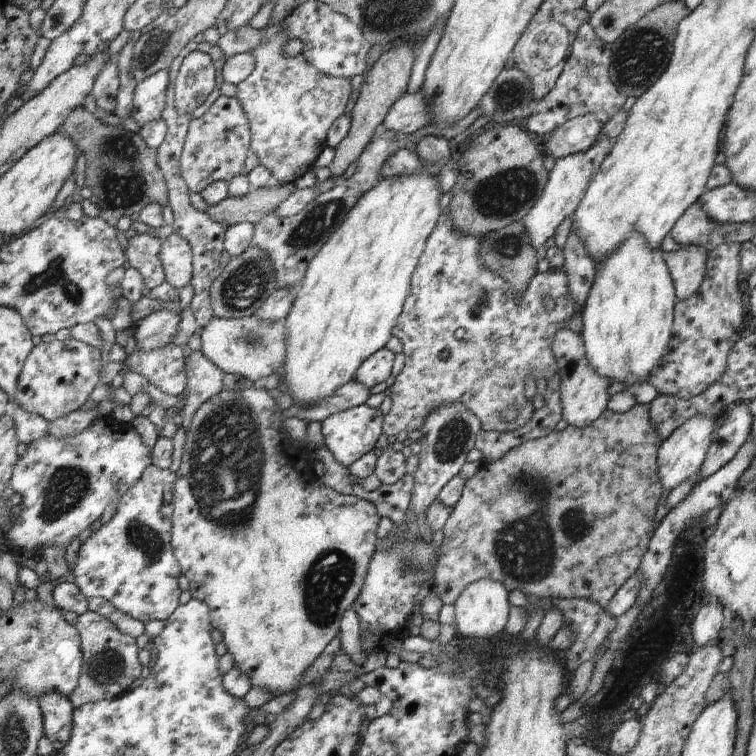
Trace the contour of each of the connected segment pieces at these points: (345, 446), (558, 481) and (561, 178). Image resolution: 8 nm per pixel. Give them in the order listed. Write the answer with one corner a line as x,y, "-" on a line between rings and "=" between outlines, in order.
363,404
333,414
323,422
321,432
325,436
325,448
331,452
333,460
349,470
351,464
373,450
375,440
381,434
381,414
=
633,404
623,414
613,414
613,412
605,410
605,412
601,412
601,416
597,420
593,420
593,424
587,424
583,428
565,426
561,432
551,432
545,438
529,440
517,448
511,448
503,458
491,462
481,472
477,472
475,476
465,480
461,498
457,500
455,508
451,510
443,530
441,530
443,540
441,540
441,548
439,548
439,556
437,556
437,564
435,564
435,578
433,578
431,592
437,594
437,598
441,600
443,606
455,606
457,596
463,592
463,588
467,584
477,582
477,580
495,580
507,592
519,590
523,596
529,596
531,600
579,598
579,600
597,604
601,610
605,610
609,600
613,600
613,594
627,582
627,578
633,572
637,572
639,562
641,562
643,554
647,552
649,540
655,532
653,518
655,518
655,510
659,506
659,498
663,492
663,488
659,486
659,480
657,480
657,450
659,450
659,446
661,446
661,438
657,436
657,432
653,430
653,424
649,420
649,404
=
599,132
597,138
593,140
593,144
587,148
587,152
577,152
577,154
573,154
573,156
565,156
565,158
555,160
555,166
553,166
553,170
551,170
549,176
547,176
547,182
545,182
545,186
543,186
543,192
541,192
539,200
531,206
531,210
529,210
529,212
525,214
525,218
521,220
521,226
523,226
523,230
527,232
529,244
531,244
533,250
541,248
541,246
547,242
547,238
555,236
557,226
559,226
565,218
571,218
571,216
573,216
573,212
575,212
577,206
579,206
579,200
581,200
583,194
585,194
589,176
593,176
593,172
597,170
597,166
601,164
601,160
609,154
611,146
613,146
613,142
607,140
607,138
603,136
603,132

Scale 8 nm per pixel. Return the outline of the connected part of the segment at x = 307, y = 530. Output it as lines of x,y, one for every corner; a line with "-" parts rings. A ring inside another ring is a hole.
247,388
239,392
223,390
217,394
217,398
211,398
207,404
203,404
197,414
193,416
193,424
187,432
187,444
185,444
185,454
183,454
183,464
177,472
177,488
175,488
175,500
173,500
173,550
177,554
177,562
181,562
181,568
185,570
183,576
191,584
191,596
193,600
201,600
209,606
213,614
213,628
223,634
223,642
229,648
229,654
235,658
235,668
249,676
253,688
267,688
269,692
279,696
289,696
289,692
297,692
301,688
301,680
309,674
313,664
321,660
321,654
333,640
337,640
341,618
345,610
353,610
353,604
361,598
361,592
365,588
365,580
369,576
369,564
373,562
373,556
377,554
377,548
381,548
381,542
375,536
375,526
377,526
377,512
375,508
349,494
343,496
341,492
323,486
323,482
315,476
313,472
313,460
307,458
307,448
297,448
293,446
293,434
287,434
283,430
283,412
277,408
275,398
269,394
269,390
261,388
-
227,504
239,504
235,510
233,506

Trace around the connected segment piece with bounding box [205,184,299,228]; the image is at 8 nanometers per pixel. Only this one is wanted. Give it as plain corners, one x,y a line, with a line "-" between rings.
277,184
253,190
247,196
231,196
215,206
207,204
205,214
225,228
233,228
237,224
257,226
261,220
265,220
265,216
275,216
277,208
281,208
281,204
285,204
285,200
289,200
297,190
297,184

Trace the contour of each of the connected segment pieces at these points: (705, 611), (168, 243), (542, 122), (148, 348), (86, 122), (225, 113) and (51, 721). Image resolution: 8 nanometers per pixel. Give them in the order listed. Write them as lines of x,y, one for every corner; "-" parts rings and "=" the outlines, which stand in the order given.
711,600
707,606
703,606
691,626
691,640
693,648
695,646
705,646
705,644
717,644
721,636
721,622
723,622
723,610
721,606
=
171,234
169,238
163,240
161,264
165,266
165,272
167,272
167,284
177,288
179,292
187,284
193,284
195,256
189,242
183,236
=
581,24
575,32
569,56
563,62
563,72
557,76
555,86
537,102
533,114
525,118
527,132
545,138
567,120
573,120
585,114
595,114
597,120
605,124
611,116
623,110
623,104
627,98
623,98
623,94
617,92
617,88
611,84
609,64
611,64
611,46
601,42
593,34
589,24
=
157,310
149,318
135,322
133,332
137,340
137,348
143,352
153,352
167,344
173,344
173,336
177,336
177,328
181,328
181,312
173,310
=
75,108
65,120
61,134
71,136
75,146
83,150
87,160
85,186
91,188
93,196
99,198
97,216
101,216
111,226
117,226
121,218
139,214
147,204
171,204
169,182
165,180
159,166
159,150
151,150
139,134
127,132
123,128
113,128
95,118
93,110
=
221,96
211,110
191,122
191,130
185,142
181,168
185,182
193,194
203,194
213,182
231,182
239,174
251,174
245,168
247,156
253,152
253,126
249,124
249,114
241,106
239,98
=
53,690
41,696
39,706
45,712
43,714
45,716
45,736
53,742
53,748
59,754
63,748
67,748
75,732
75,720
73,720
75,708
71,704
71,698

